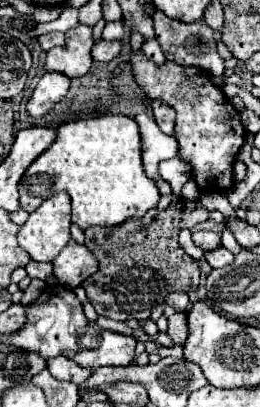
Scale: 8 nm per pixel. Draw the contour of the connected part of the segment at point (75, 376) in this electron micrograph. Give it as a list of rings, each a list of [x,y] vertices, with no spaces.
[[[64,356],[50,358],[48,370],[56,380],[66,380],[66,382],[74,382],[74,384],[80,384],[82,378],[86,378],[86,374],[90,374],[90,370],[78,366],[74,360],[64,358]]]

